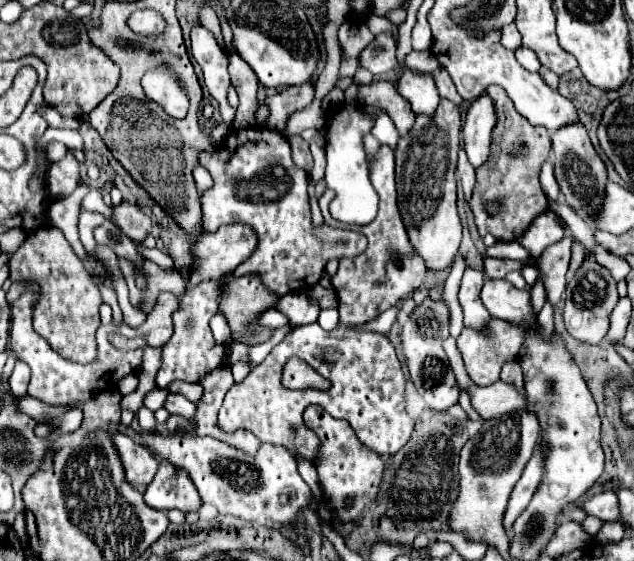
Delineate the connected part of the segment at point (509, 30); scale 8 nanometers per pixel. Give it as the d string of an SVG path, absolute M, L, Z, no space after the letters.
M511 23L509 27L503 27L503 29L501 29L501 45L505 45L507 49L513 49L513 51L519 49L519 45L521 45L521 35L519 35L515 23Z

